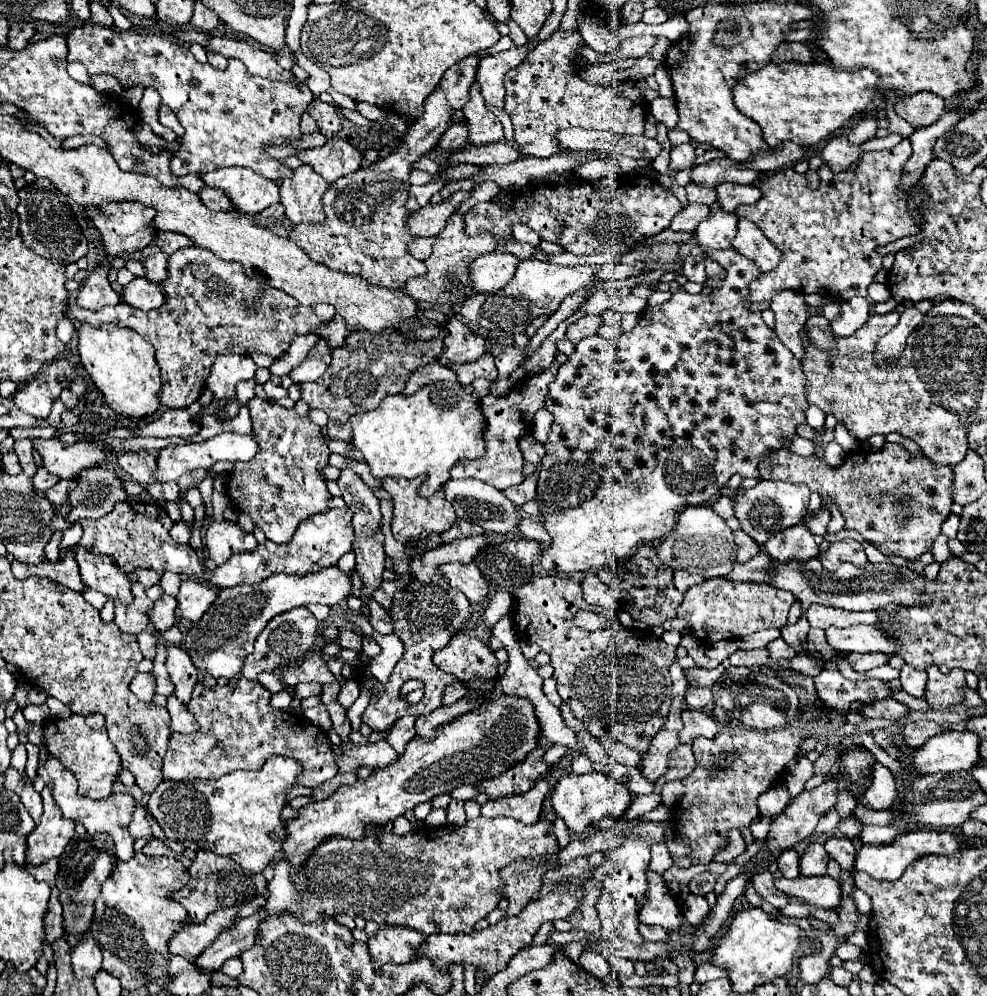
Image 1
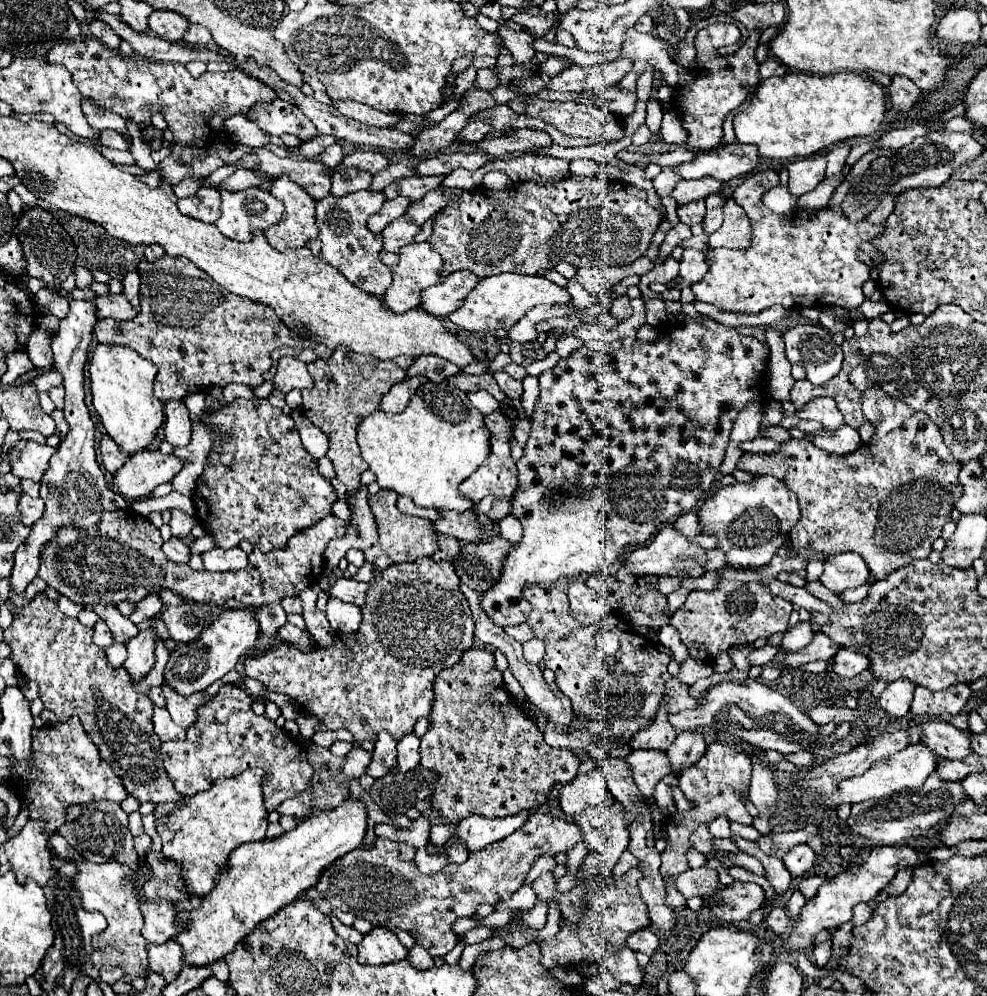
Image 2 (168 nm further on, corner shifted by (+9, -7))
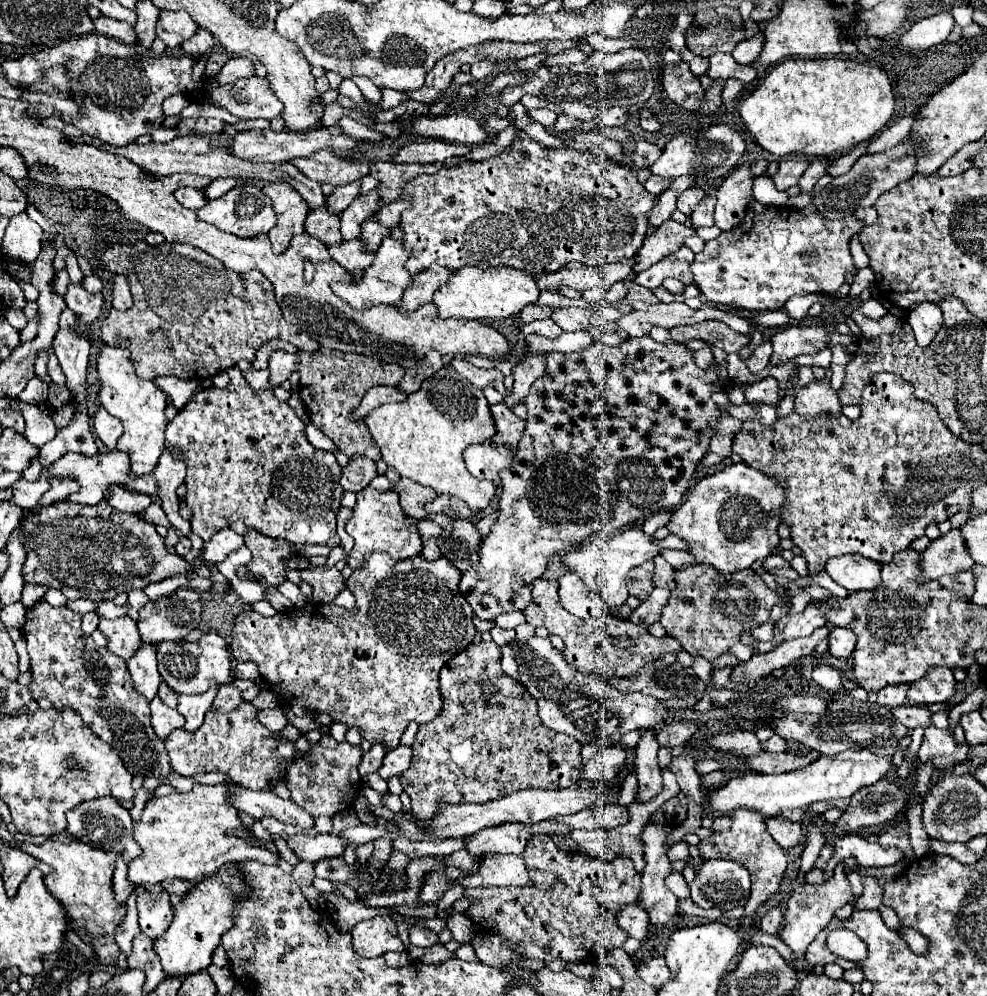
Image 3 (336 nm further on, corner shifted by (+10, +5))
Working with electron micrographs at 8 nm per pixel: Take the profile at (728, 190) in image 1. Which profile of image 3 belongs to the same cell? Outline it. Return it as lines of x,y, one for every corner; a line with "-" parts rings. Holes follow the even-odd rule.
706,196
692,212
692,224
694,226
712,226
714,220
712,220
712,212
714,212
714,206
716,206
716,198
714,196

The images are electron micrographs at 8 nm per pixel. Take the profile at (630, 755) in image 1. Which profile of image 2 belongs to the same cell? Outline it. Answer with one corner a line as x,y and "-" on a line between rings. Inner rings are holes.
633,750
625,762
629,764
633,778
641,790
641,794
653,804
655,784
669,774
669,758
659,750

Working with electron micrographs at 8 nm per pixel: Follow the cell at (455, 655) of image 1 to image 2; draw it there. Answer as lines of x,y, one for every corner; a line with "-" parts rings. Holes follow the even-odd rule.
469,648
453,668
443,670
435,678
433,692
435,700
429,716
429,728
421,738
419,754
421,764
437,774
429,808
441,814
443,824
457,824
471,814
503,818
519,814
521,810
535,810
577,776
577,768
581,764
579,758
569,750
545,744
535,720
529,720
525,710
515,704
505,690
503,676
495,668
495,656
491,652

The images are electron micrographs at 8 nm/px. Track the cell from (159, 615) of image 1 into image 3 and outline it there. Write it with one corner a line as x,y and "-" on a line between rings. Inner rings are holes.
142,642
140,648
132,654
132,658
126,662
130,676
134,680
134,686
140,694
144,694
148,700
152,700
158,692
158,686
162,682
158,670
156,670
156,646

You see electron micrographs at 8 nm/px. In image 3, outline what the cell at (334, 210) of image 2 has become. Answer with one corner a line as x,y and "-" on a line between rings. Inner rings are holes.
326,204
318,206
306,218
306,232
310,236
316,236
328,246
340,246
344,244
344,238
340,234
340,218
342,218
342,212
338,214
330,212

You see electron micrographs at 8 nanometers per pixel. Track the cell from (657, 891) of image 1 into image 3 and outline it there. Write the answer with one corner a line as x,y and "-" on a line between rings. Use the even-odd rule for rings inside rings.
538,834
532,836
526,844
526,850
522,852
526,858
526,868
530,874
528,886
510,886
510,888
470,888
466,890
466,898
474,896
480,898
476,906
468,910
468,916
474,924
478,924
482,930
496,932
500,936
510,936
514,940
522,940
518,952
526,958
538,958
544,962
550,962
554,958
562,958
566,962
582,962
588,948
600,946
600,948
620,948
628,934
618,928
616,916
622,906
626,904
638,904
640,896
640,874
634,870
630,858
614,858
612,862
602,862
596,858
588,858
580,852
562,852
550,836

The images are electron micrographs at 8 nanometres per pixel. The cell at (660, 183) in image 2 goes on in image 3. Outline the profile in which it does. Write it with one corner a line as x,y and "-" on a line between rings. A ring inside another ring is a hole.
650,176
648,180
646,180
646,190
652,194
652,196
658,196
658,194
662,194
664,190
668,190
668,186
672,184
672,180
670,178
662,178
662,176

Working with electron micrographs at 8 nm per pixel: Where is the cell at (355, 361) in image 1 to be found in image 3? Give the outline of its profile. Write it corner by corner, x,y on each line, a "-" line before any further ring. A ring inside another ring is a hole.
320,348
318,352
298,352
300,356
300,398
304,400
310,422
320,428
340,452
350,458
368,458
380,460
380,448
372,438
370,430
364,422
352,422
350,414
360,406
364,394
372,386
388,384
398,386
404,378
404,368
392,362
378,360
374,356
364,354
346,354
330,348

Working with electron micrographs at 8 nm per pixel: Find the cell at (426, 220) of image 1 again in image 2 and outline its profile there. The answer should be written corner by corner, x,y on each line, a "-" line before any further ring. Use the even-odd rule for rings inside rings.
399,218
391,224
387,224
387,228
383,228
381,236
383,236
383,250
385,252
399,252
401,246
411,244
413,236
419,232
419,226
415,226
413,222
409,222
407,218

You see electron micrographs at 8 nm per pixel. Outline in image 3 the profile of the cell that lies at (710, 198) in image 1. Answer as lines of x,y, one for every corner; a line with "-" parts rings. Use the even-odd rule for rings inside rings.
688,188
686,192
682,192
680,196
678,196
678,210
680,212
684,212
686,216
690,216
692,214
692,210
694,210
694,206
704,198
706,194
704,194
704,190
700,190
700,188

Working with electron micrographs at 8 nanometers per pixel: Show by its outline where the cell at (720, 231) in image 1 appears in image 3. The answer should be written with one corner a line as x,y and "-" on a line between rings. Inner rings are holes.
682,246
674,254
658,260
648,270
640,272
634,282
638,282
640,286
646,286
650,290
658,288
662,284
662,280
666,280
666,278
676,278
684,284
692,284
694,282
694,278
690,276
690,264
692,262
694,262
694,252
686,246

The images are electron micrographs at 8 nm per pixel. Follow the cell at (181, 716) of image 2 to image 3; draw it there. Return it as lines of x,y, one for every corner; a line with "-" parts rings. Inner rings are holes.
212,684
202,694
178,694
178,712
186,718
184,730
198,730
204,722
206,710
212,706
214,696
218,694
218,684

